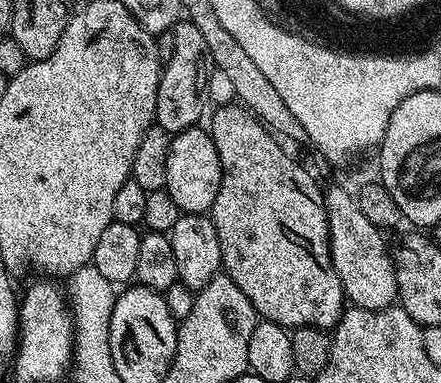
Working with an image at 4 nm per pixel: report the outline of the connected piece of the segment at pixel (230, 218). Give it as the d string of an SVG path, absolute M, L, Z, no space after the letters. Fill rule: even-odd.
M231 101L210 112L209 130L221 161L221 185L217 201L210 209L211 220L221 241L222 270L249 297L260 320L288 329L297 327L334 328L343 316L345 298L341 279L330 259L329 221L326 219L324 192L315 179L282 147L284 144L266 124L245 106Z

